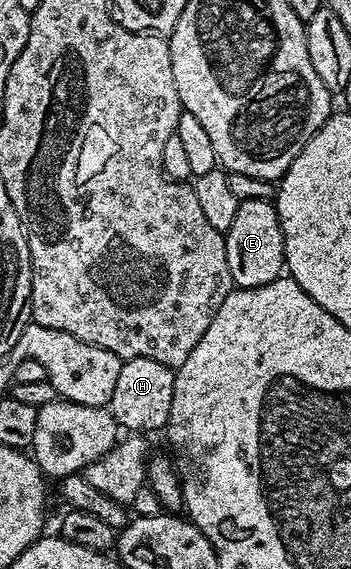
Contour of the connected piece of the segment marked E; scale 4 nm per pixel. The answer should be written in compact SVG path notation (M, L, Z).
M243 200L236 210L236 219L224 233L228 270L239 288L255 288L283 275L286 255L278 212L270 200Z

